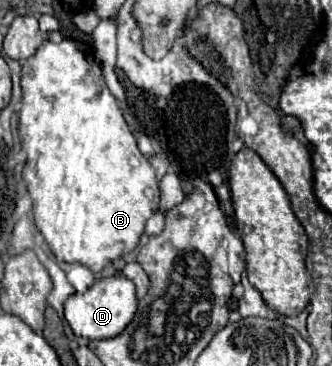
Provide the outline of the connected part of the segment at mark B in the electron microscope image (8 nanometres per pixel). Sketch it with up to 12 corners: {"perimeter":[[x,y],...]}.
{"perimeter":[[88,44],[22,64],[36,226],[92,272],[158,210]]}

